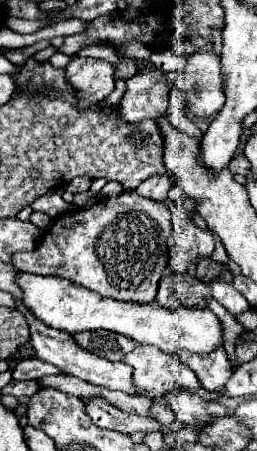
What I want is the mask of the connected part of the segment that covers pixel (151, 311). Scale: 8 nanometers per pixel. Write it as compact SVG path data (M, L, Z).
M18 273L18 285L24 291L24 307L28 307L46 325L72 335L80 331L108 329L122 333L134 339L136 343L154 345L164 353L192 351L198 355L208 355L216 347L224 345L222 323L210 309L164 309L156 305L156 301L154 305L136 305L128 301L106 299L98 293L92 293L90 289L84 289L60 277L42 277L32 273Z

